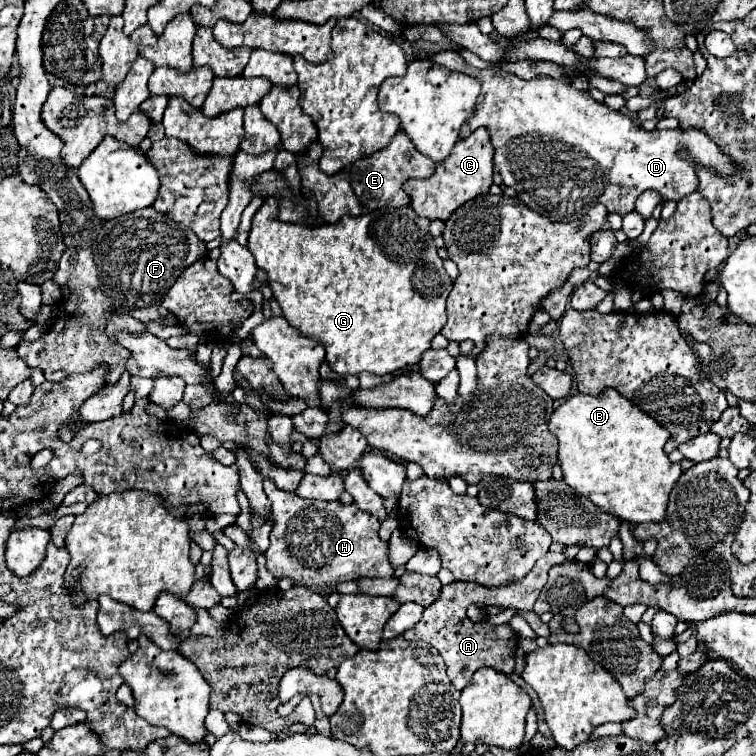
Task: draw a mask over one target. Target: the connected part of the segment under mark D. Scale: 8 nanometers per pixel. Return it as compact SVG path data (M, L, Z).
M441 50L431 56L433 62L457 70L463 74L473 74L481 82L481 94L475 104L475 112L461 126L461 136L469 136L479 126L487 126L491 142L495 146L495 168L499 170L503 184L517 190L519 200L533 212L547 216L551 222L573 222L581 212L589 210L593 202L603 204L609 212L627 214L633 210L633 202L645 190L655 190L663 200L681 200L699 188L697 170L713 170L721 178L741 176L741 166L725 154L707 132L703 130L645 130L637 126L627 114L611 110L607 104L597 102L585 90L573 88L565 80L555 80L551 76L537 76L533 80L517 78L509 72L497 70L475 70L471 68L459 52Z

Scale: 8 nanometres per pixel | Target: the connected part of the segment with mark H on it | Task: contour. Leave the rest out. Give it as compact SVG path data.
M263 476L263 488L267 498L271 500L271 522L273 522L273 530L271 530L271 544L265 550L265 558L267 558L267 570L275 576L275 578L289 578L299 586L305 588L335 588L341 582L347 580L355 580L355 578L391 578L393 576L393 568L387 560L389 556L389 546L387 542L381 542L379 538L379 522L355 508L355 504L345 506L341 502L325 502L325 500L307 500L297 496L295 492L283 492L275 486L275 482L267 476Z

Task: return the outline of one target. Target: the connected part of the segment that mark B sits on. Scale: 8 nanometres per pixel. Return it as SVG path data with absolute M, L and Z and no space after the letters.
M605 388L599 396L573 394L555 408L549 430L559 440L559 464L563 478L577 492L577 496L589 498L603 512L623 518L631 524L661 522L665 518L669 492L681 476L681 466L673 464L663 452L669 432L663 430L663 426L659 426L651 416L641 412L633 402L613 388Z

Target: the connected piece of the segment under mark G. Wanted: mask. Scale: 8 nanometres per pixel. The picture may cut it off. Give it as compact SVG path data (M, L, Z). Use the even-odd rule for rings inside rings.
M269 196L265 198L263 206L257 210L255 218L253 218L253 226L251 226L251 234L249 234L249 244L247 248L251 250L251 254L255 256L255 262L259 268L267 270L267 282L273 290L273 296L277 298L283 316L287 318L287 322L297 328L303 336L317 340L323 348L325 348L325 360L329 362L329 366L337 372L337 374L359 374L359 372L371 372L377 376L383 374L393 374L405 366L415 366L417 360L421 358L421 354L431 346L431 338L435 334L441 332L443 324L447 322L447 314L445 314L445 300L447 294L451 292L451 278L443 268L443 262L437 254L437 248L433 244L433 236L429 234L429 220L421 218L413 212L411 206L403 206L403 208L381 208L381 210L373 210L355 218L347 218L343 216L337 224L329 224L329 226L303 226L303 224L289 224L289 222L281 222L279 218L279 198Z

